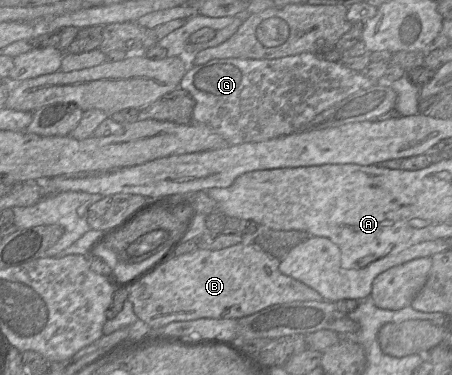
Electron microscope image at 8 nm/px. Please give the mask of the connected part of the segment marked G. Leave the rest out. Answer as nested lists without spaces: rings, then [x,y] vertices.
[[[313,53],[272,60],[227,58],[213,59],[202,65],[191,64],[180,83],[195,101],[192,122],[208,126],[222,136],[230,145],[262,142],[276,137],[305,130],[321,112],[348,98],[360,90],[376,84],[360,72],[341,62],[330,62]]]

